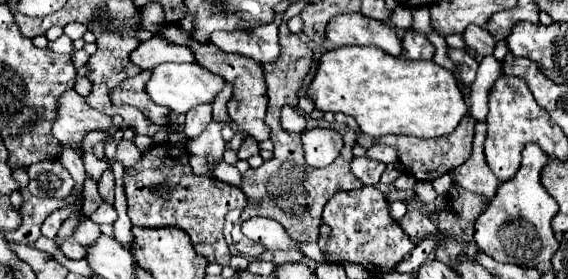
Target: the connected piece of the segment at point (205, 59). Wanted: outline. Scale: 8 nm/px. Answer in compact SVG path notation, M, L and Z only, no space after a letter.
M170 26L166 28L168 30L168 36L172 36L174 42L178 44L188 44L194 52L194 58L196 58L196 64L222 76L224 80L228 80L234 90L232 90L232 98L228 100L228 112L232 116L232 120L242 128L246 130L254 140L258 142L264 142L270 138L270 130L266 128L264 124L264 116L266 116L266 104L268 104L268 96L266 96L266 82L262 78L262 66L252 60L252 58L246 58L242 54L228 54L224 50L220 50L218 46L214 44L200 44L200 42L194 42L190 40L190 36L186 36L186 32L176 32L176 26Z

